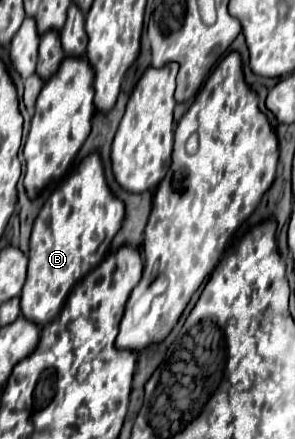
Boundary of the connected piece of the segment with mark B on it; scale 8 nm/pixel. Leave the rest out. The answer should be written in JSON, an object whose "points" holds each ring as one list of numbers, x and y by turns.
{"points":[[91,152,81,160,75,172,69,174,69,178,61,180,33,222,29,272,21,292,21,314,27,320,45,326,59,314,75,282,107,256,111,240,121,228,123,216,125,206,115,194,111,194,99,154]]}

